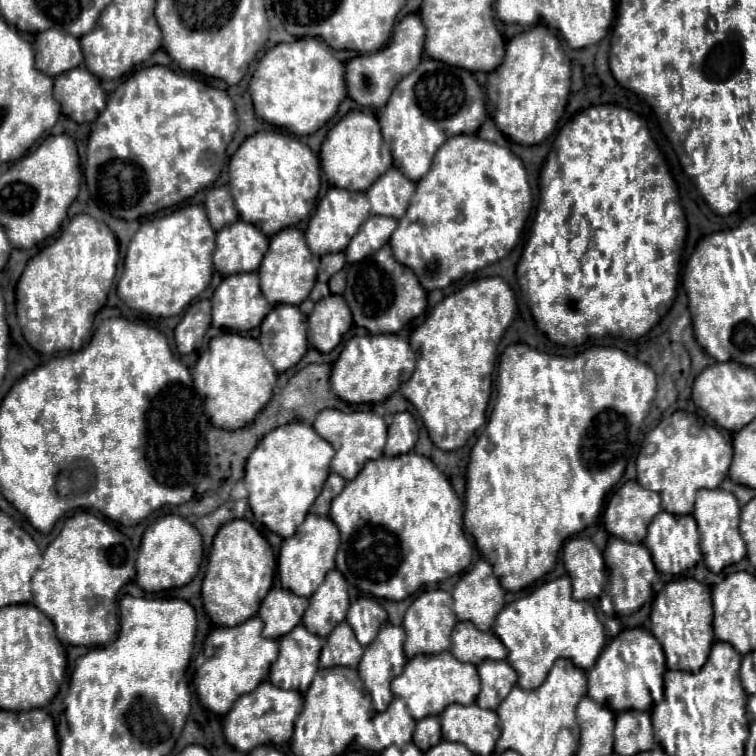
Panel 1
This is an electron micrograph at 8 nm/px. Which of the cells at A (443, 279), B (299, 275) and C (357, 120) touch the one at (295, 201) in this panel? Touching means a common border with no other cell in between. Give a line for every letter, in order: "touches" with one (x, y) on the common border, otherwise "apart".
A: apart
B: touches (282, 229)
C: touches (319, 166)

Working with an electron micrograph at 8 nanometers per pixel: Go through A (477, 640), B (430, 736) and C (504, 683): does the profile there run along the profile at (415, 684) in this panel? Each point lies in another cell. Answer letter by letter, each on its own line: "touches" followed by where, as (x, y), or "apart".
A: touches (461, 660)
B: touches (426, 716)
C: touches (479, 683)

